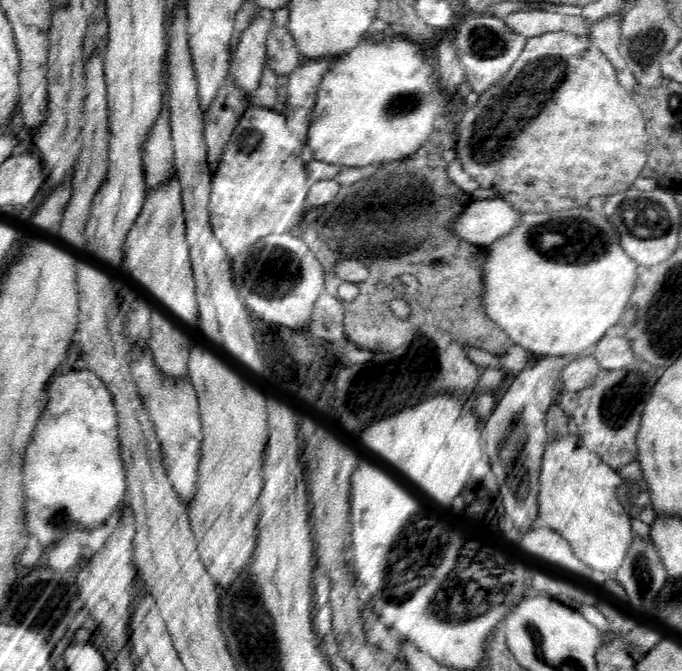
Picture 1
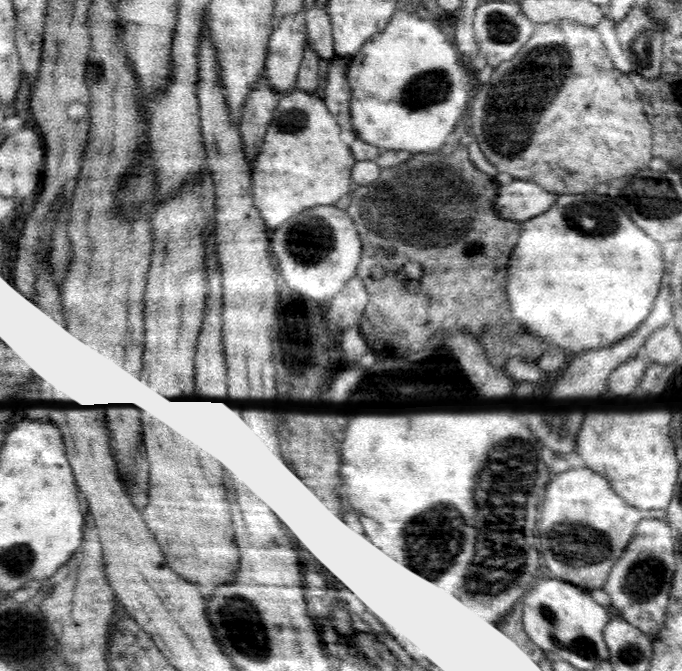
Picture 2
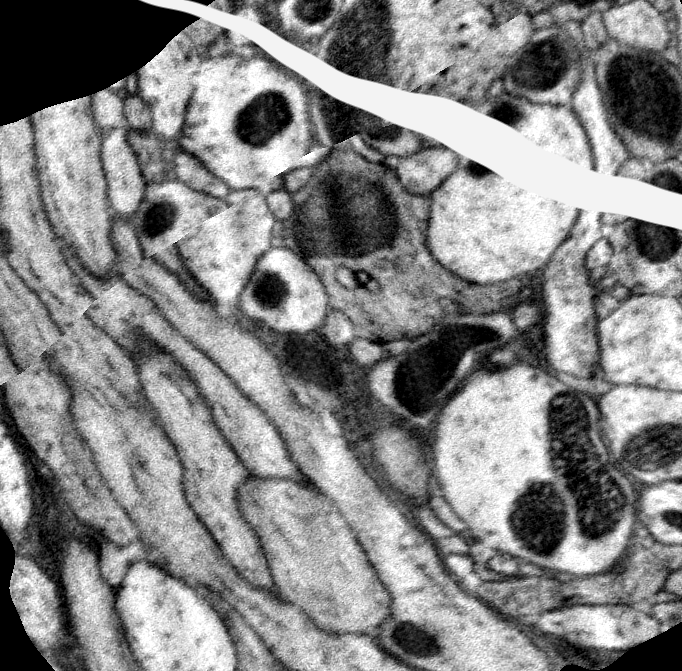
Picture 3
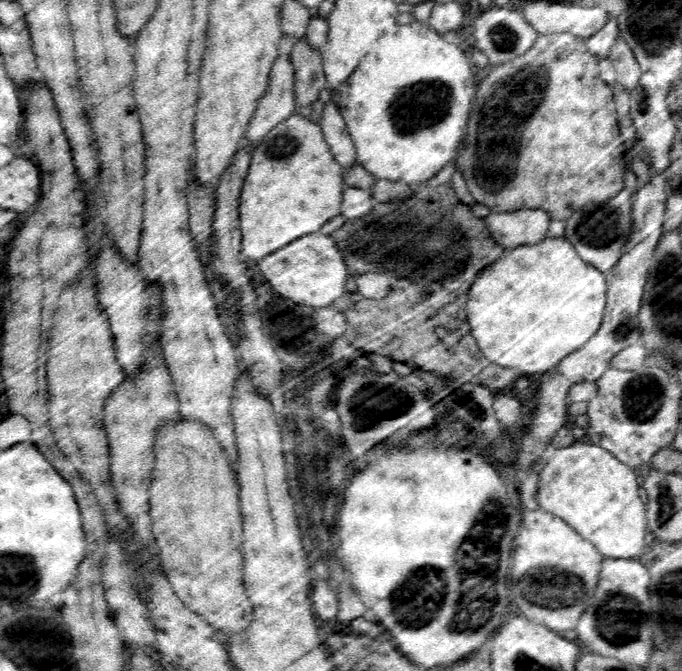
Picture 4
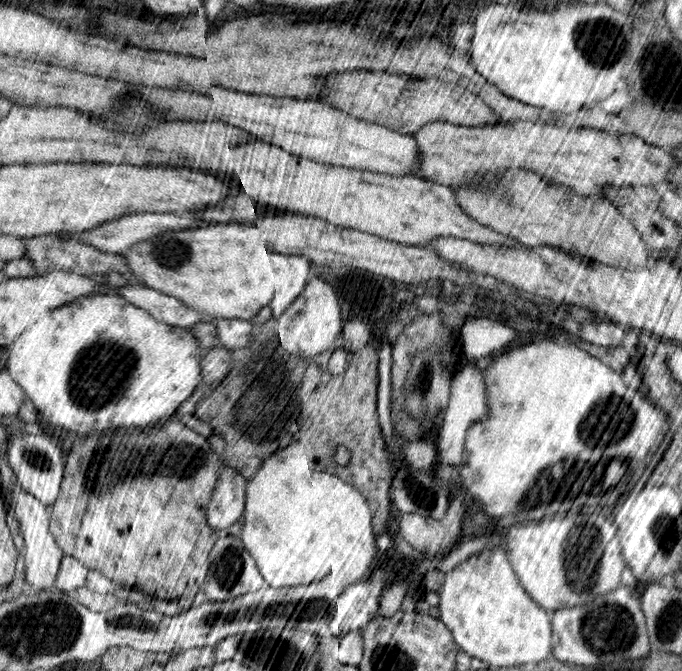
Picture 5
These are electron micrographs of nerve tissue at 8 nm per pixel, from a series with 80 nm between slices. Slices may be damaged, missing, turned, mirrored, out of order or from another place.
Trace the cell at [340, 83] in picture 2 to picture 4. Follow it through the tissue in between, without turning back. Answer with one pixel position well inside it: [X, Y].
[334, 127]

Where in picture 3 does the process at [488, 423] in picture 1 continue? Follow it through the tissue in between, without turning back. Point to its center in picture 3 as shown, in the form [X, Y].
[571, 325]

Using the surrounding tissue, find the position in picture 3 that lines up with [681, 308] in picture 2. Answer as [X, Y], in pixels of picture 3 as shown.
[623, 138]

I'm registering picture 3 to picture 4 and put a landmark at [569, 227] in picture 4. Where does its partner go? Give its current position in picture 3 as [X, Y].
[505, 93]

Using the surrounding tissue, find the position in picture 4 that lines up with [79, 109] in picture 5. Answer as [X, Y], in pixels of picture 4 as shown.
[135, 100]

